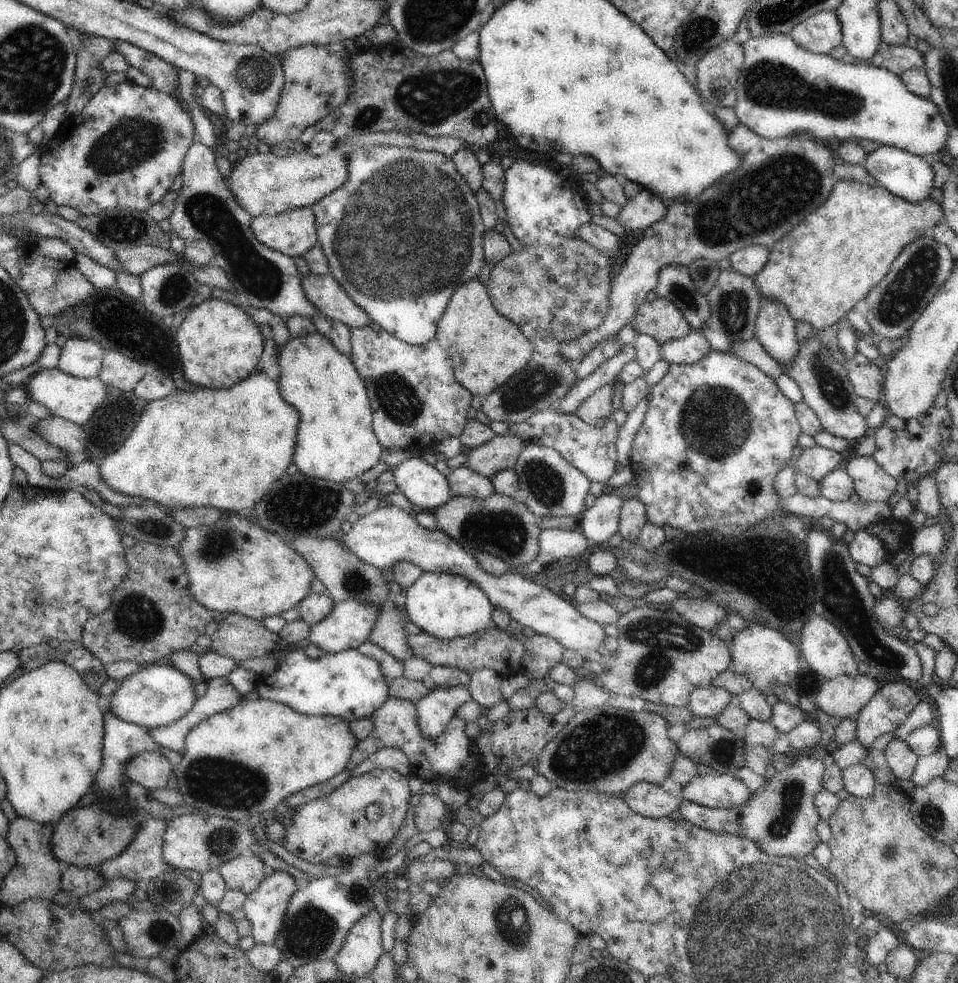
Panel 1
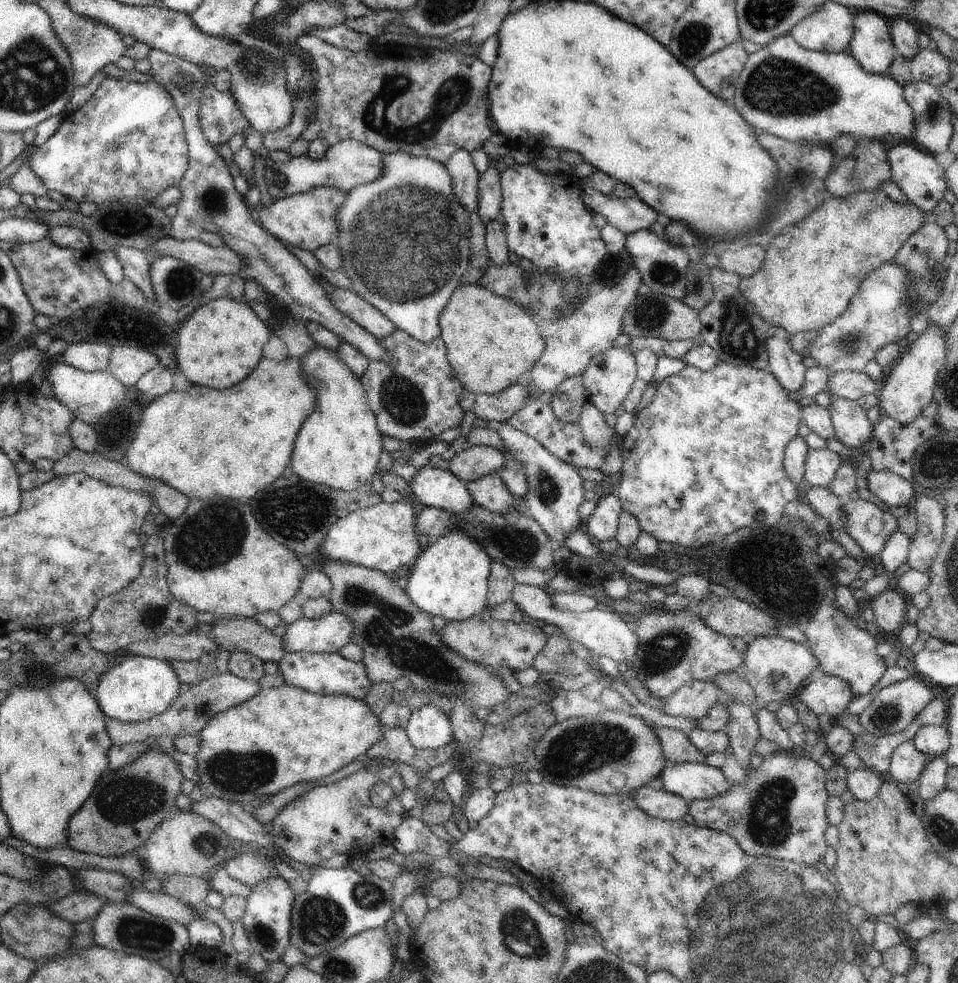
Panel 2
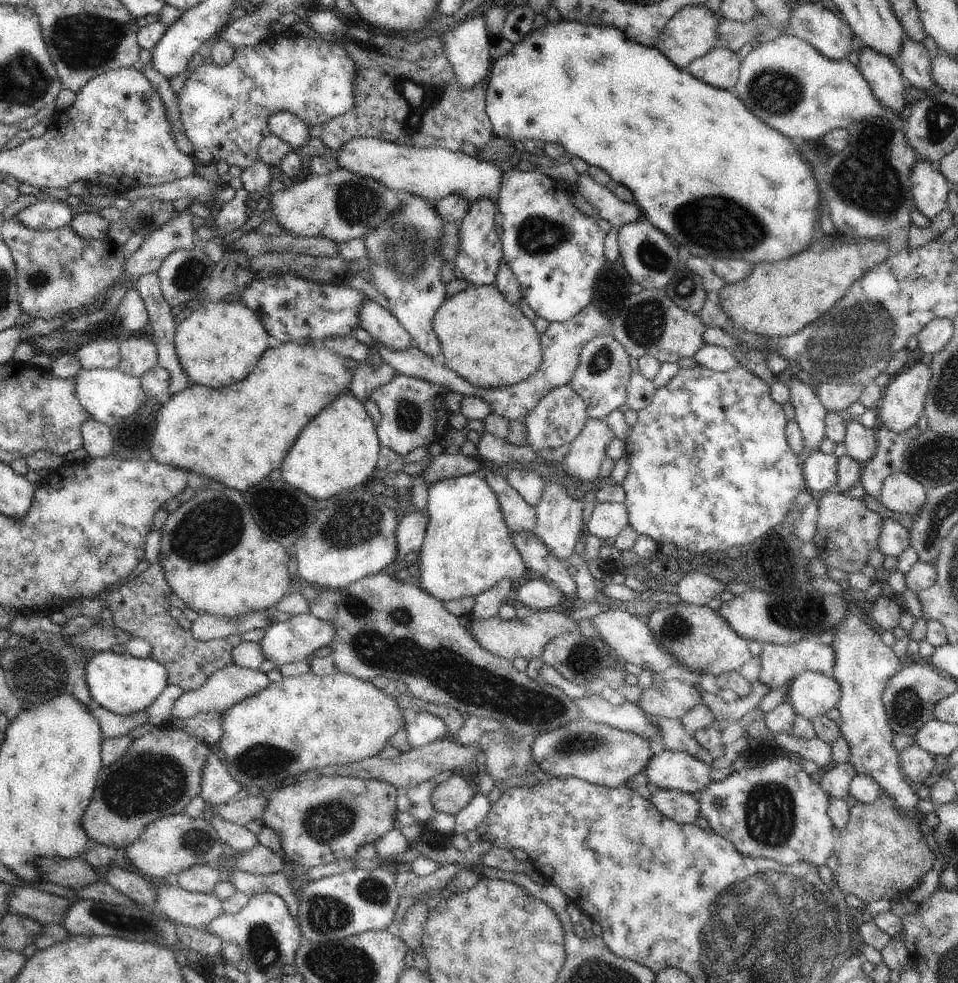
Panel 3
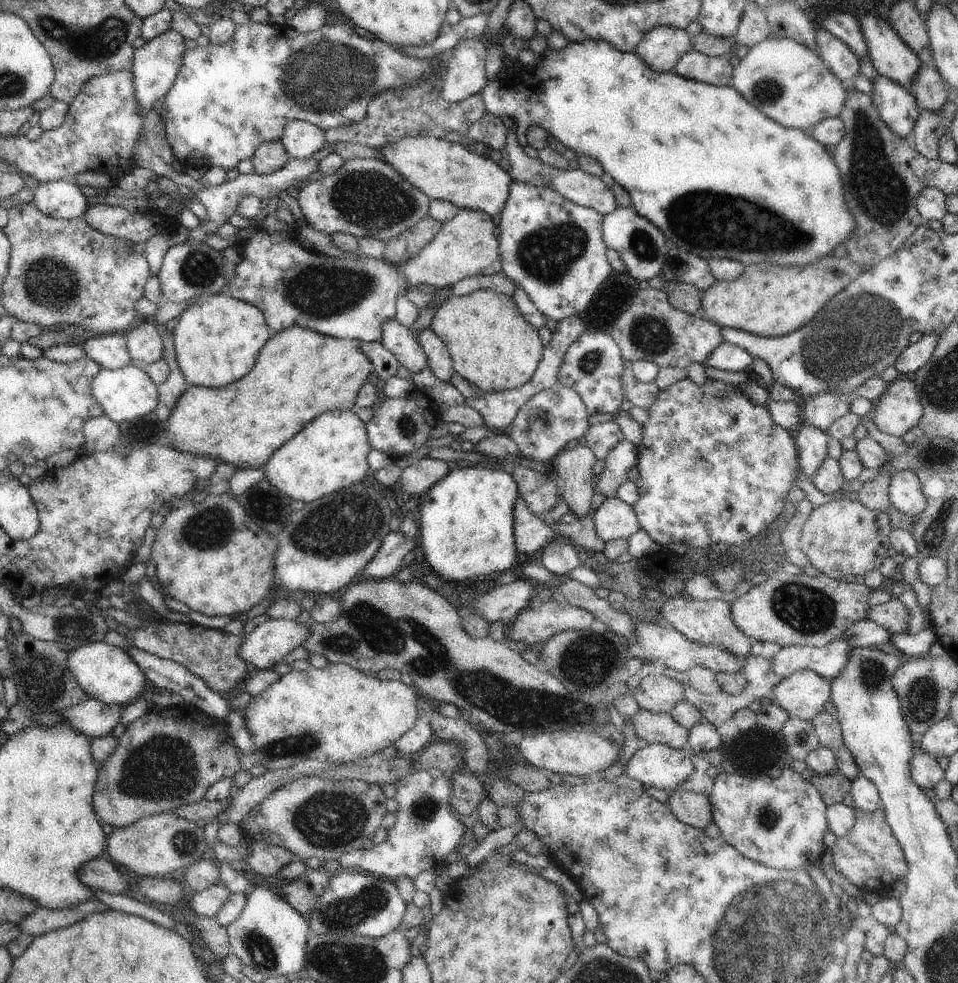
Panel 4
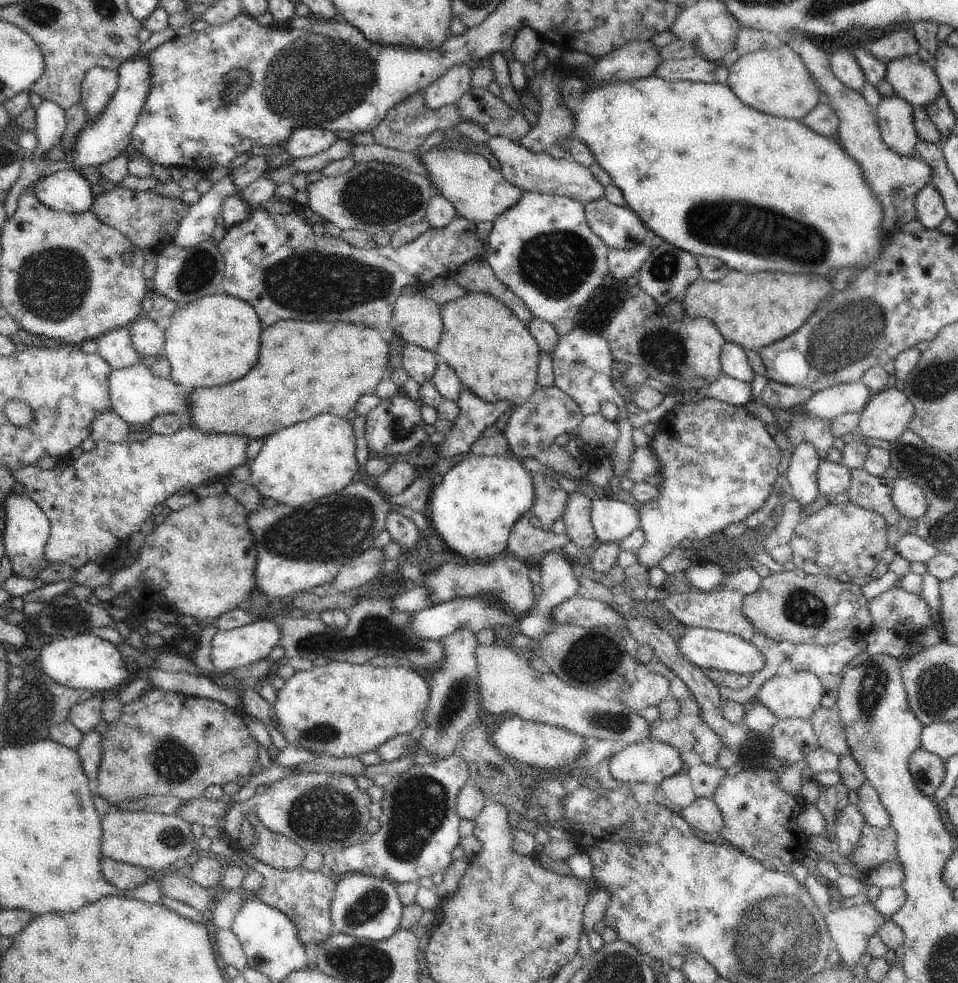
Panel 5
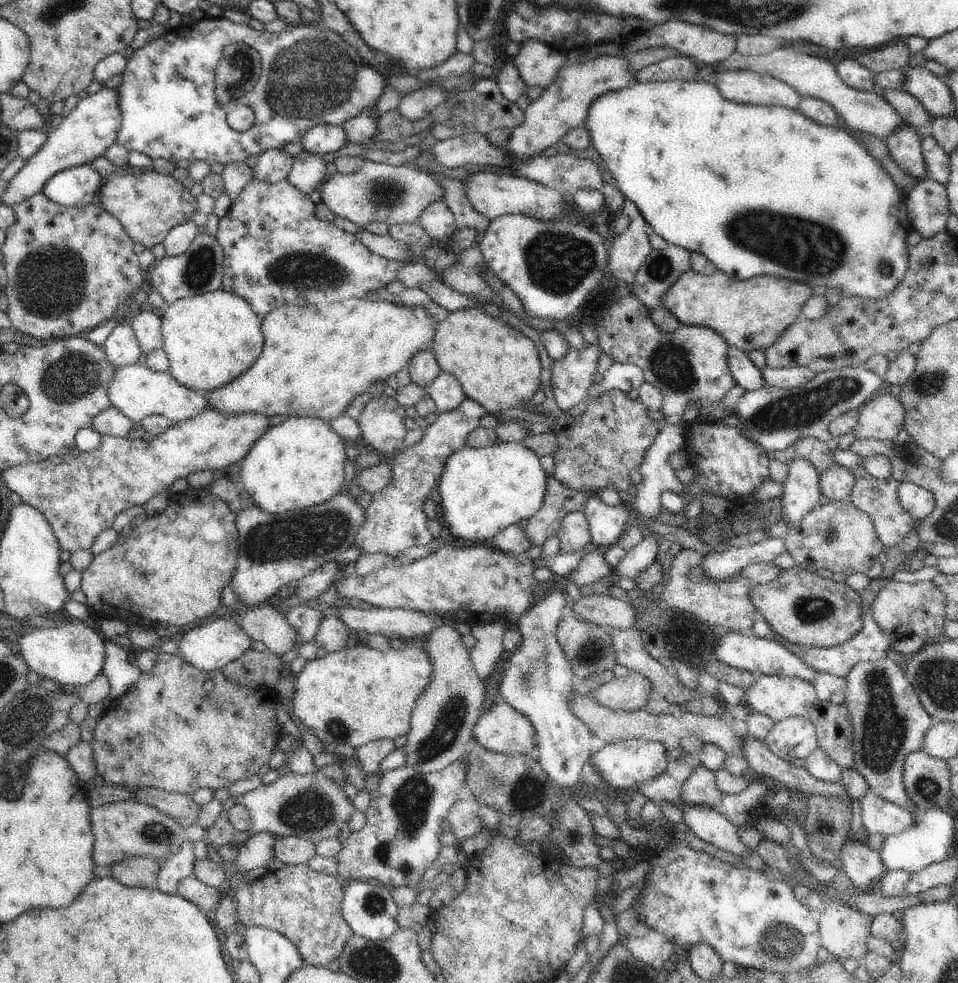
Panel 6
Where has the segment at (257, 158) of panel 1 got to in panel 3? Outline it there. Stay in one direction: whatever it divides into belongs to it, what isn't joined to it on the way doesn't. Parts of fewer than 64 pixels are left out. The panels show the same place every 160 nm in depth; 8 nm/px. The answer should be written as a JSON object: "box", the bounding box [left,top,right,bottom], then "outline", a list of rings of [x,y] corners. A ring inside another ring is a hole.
{"box":[334,137,503,204],"outline":[[[372,137],[351,138],[335,152],[334,158],[337,162],[337,170],[349,170],[352,174],[375,180],[379,185],[396,192],[404,191],[422,195],[432,204],[452,193],[465,196],[470,202],[478,200],[480,197],[490,197],[494,202],[497,202],[503,175],[503,171],[492,163],[476,160],[463,152],[455,153],[440,147],[419,149],[418,147],[400,146]]]}

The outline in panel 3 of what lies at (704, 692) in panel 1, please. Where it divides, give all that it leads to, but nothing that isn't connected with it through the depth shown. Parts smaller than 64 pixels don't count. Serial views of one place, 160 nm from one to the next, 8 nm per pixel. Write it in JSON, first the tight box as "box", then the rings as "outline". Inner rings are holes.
{"box":[637,679,702,719],"outline":[[[678,679],[664,680],[644,690],[637,704],[653,717],[681,719],[702,703],[701,692],[698,686],[688,686]]]}

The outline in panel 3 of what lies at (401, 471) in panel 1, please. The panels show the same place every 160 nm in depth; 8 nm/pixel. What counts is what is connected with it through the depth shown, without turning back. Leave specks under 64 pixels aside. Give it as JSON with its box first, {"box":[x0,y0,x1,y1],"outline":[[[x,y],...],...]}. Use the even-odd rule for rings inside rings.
{"box":[417,474,528,602],"outline":[[[472,474],[439,480],[429,486],[427,502],[429,525],[417,560],[420,568],[418,584],[426,594],[437,598],[440,602],[460,600],[466,596],[475,599],[503,578],[516,580],[528,576],[523,558],[511,541],[510,530],[502,516],[497,496],[485,479]]]}

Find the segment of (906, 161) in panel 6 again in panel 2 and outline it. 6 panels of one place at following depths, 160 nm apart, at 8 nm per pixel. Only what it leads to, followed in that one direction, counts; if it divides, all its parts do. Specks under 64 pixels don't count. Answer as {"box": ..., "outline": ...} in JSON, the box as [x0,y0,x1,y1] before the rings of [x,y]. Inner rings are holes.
{"box":[849,10,898,75],"outline":[[[870,10],[853,11],[854,30],[849,48],[851,55],[874,74],[888,75],[888,67],[898,54],[890,29],[880,13]]]}

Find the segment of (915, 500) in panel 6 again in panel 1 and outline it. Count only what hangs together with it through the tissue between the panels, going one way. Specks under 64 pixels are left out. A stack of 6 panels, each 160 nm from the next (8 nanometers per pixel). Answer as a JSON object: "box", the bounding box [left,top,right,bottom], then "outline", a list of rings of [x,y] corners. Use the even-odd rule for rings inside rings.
{"box":[843,456,897,505],"outline":[[[856,456],[843,467],[852,477],[855,492],[863,505],[888,501],[896,490],[897,480],[892,478],[872,456]]]}

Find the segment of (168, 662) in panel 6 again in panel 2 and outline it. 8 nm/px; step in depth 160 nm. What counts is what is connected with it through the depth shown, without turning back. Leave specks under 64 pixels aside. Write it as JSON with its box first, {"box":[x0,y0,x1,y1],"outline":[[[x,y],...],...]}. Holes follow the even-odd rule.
{"box":[65,747,184,858],"outline":[[[157,747],[120,770],[106,770],[86,804],[70,817],[65,846],[79,853],[114,858],[141,849],[154,829],[176,812],[175,800],[184,779],[175,760]]]}

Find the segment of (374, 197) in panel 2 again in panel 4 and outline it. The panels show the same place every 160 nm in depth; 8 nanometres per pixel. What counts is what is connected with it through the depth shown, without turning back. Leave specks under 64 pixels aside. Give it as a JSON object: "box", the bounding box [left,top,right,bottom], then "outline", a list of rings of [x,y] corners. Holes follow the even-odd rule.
{"box":[414,327,453,383],"outline":[[[431,327],[420,332],[414,332],[418,344],[424,349],[427,356],[428,367],[444,382],[450,383],[453,375],[453,362],[446,345],[434,334]]]}

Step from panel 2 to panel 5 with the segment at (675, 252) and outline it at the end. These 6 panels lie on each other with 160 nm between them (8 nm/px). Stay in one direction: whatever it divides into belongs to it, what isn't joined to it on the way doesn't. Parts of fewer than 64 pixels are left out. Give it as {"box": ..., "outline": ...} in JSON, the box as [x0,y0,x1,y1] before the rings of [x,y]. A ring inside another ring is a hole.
{"box":[585,196,653,251],"outline":[[[605,196],[600,200],[586,203],[585,215],[592,232],[597,234],[609,249],[631,251],[632,249],[638,248],[646,240],[650,242],[653,237],[649,228],[627,204],[612,204]]]}

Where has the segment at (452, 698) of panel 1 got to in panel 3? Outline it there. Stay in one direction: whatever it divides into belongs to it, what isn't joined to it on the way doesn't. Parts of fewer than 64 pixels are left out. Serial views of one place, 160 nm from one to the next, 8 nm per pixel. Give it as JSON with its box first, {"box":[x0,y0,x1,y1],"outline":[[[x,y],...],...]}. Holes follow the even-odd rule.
{"box":[407,711,451,749],"outline":[[[428,711],[416,713],[414,720],[407,724],[407,733],[414,749],[451,737],[444,720]]]}

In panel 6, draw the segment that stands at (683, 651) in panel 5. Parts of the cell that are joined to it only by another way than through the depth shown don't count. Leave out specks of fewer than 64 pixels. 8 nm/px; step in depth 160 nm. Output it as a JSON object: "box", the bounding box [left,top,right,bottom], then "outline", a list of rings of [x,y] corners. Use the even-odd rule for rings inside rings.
{"box":[714,631,820,683],"outline":[[[726,631],[724,636],[718,638],[716,648],[714,648],[714,659],[744,671],[761,675],[777,675],[780,677],[794,676],[810,683],[820,673],[820,671],[815,670],[812,666],[805,664],[802,658],[770,637],[743,636],[739,631]]]}

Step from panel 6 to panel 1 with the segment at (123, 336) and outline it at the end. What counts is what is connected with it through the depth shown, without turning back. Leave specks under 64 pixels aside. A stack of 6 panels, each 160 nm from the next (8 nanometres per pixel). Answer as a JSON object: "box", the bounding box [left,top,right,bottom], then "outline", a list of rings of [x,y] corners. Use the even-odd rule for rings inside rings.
{"box":[58,339,105,379],"outline":[[[66,339],[61,347],[58,368],[73,377],[89,379],[98,376],[105,350],[90,339]]]}

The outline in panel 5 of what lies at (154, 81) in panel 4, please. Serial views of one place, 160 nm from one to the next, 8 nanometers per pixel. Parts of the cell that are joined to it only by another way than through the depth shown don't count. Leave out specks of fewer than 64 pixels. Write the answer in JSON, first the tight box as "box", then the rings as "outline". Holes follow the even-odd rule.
{"box":[73,55,153,169],"outline":[[[145,55],[124,61],[118,71],[119,87],[116,89],[111,103],[94,125],[87,122],[86,127],[79,134],[73,149],[74,164],[77,168],[89,169],[110,162],[113,158],[121,155],[131,143],[131,132],[153,87],[151,81],[153,70],[149,58]]]}

